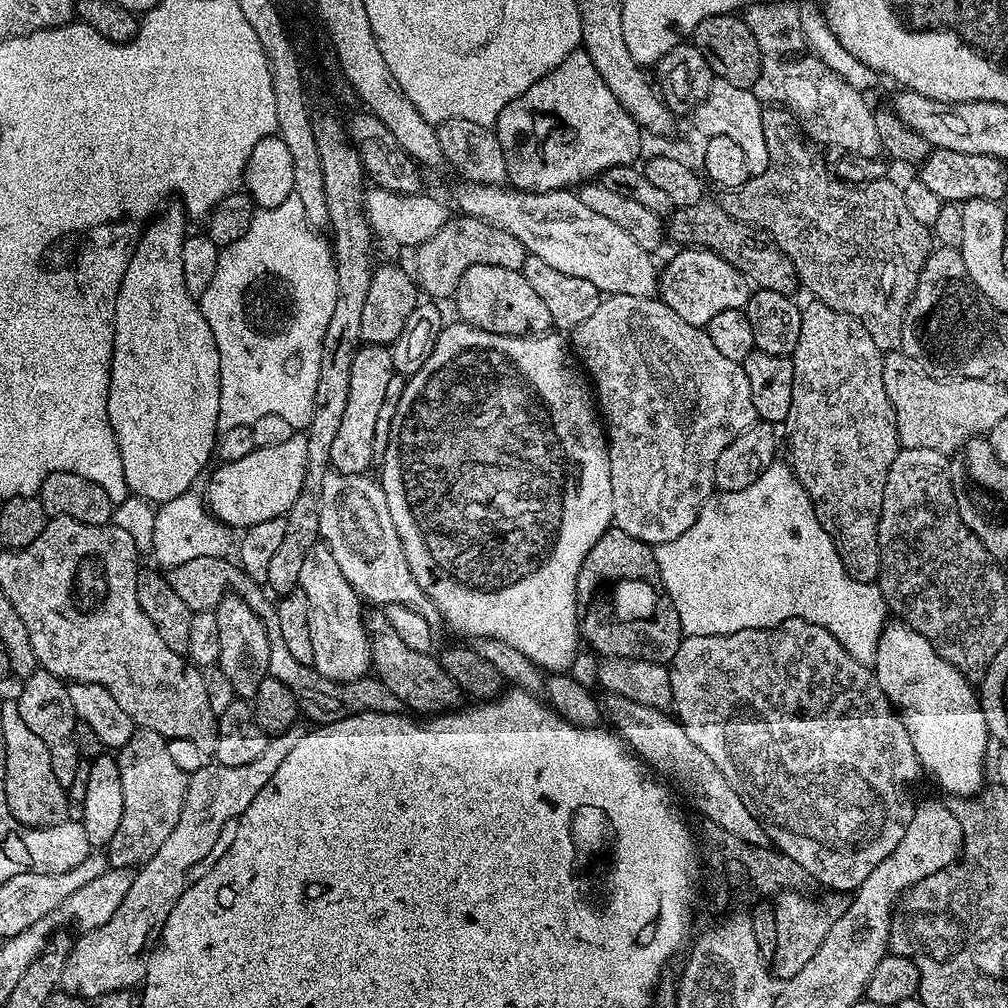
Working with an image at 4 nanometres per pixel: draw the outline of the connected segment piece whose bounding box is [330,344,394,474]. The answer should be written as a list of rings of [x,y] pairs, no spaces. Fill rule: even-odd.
[[[364,344],[354,354],[354,366],[350,366],[350,395],[346,398],[346,411],[334,437],[334,447],[330,450],[331,467],[342,474],[364,474],[374,463],[374,426],[378,426],[378,413],[382,411],[382,401],[386,399],[386,386],[394,383],[394,362],[391,347],[383,344]]]

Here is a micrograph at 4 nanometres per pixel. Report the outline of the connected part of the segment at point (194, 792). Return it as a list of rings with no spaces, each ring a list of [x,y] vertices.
[[[300,726],[275,733],[269,739],[266,750],[262,750],[262,754],[254,758],[254,762],[246,762],[246,766],[222,766],[208,762],[202,770],[189,775],[182,814],[178,814],[178,822],[174,825],[174,830],[170,830],[170,838],[166,838],[166,842],[158,846],[158,854],[154,854],[154,858],[147,860],[133,875],[130,891],[126,893],[126,898],[122,898],[122,906],[114,910],[114,918],[110,918],[106,926],[98,926],[98,930],[90,930],[75,937],[70,954],[66,958],[66,970],[62,970],[60,988],[63,991],[70,993],[71,996],[83,996],[85,1000],[94,1002],[110,992],[135,989],[135,984],[137,987],[143,981],[152,949],[159,941],[166,918],[170,918],[170,910],[174,910],[174,902],[178,902],[178,898],[189,883],[192,869],[202,862],[202,858],[210,854],[214,842],[218,842],[218,834],[222,834],[222,826],[239,818],[246,810],[246,806],[250,806],[250,802],[258,798],[258,790],[262,790],[262,786],[266,786],[266,782],[274,778],[278,766],[282,766],[286,754],[290,754],[290,750],[298,746],[304,733],[305,729]]]

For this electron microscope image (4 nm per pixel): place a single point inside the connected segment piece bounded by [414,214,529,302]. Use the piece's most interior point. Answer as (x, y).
(468, 241)

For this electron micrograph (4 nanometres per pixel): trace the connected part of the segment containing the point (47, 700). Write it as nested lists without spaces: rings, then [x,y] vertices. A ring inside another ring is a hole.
[[[38,670],[23,681],[20,696],[15,697],[18,714],[26,721],[26,726],[46,742],[46,750],[50,750],[50,762],[54,765],[54,778],[65,790],[74,782],[74,774],[82,762],[78,746],[74,746],[74,730],[78,723],[74,714],[74,706],[70,706],[70,694],[65,681],[54,674]]]

